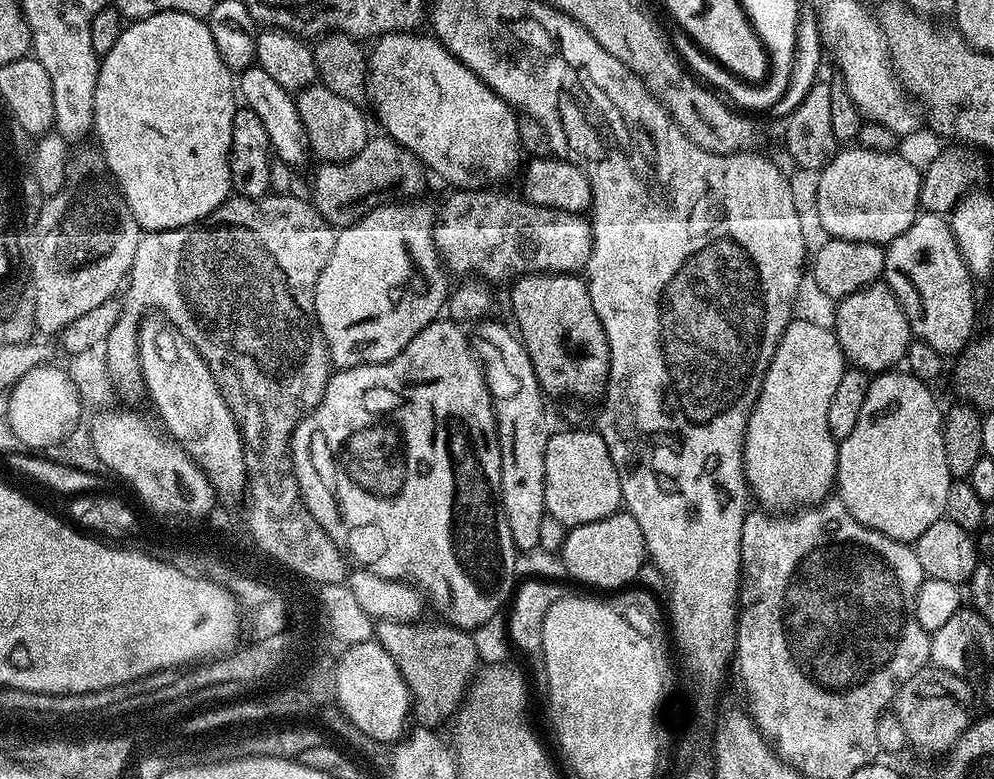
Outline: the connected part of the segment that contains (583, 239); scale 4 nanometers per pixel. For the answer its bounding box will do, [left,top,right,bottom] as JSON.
[435,186,592,282]

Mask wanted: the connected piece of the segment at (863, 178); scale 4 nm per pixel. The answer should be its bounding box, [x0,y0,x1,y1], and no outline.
[816,146,921,245]

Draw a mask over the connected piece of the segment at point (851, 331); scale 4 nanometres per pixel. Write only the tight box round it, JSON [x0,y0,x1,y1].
[834,282,914,374]

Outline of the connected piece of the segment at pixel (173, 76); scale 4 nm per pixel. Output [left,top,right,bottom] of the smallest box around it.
[94,12,238,232]

